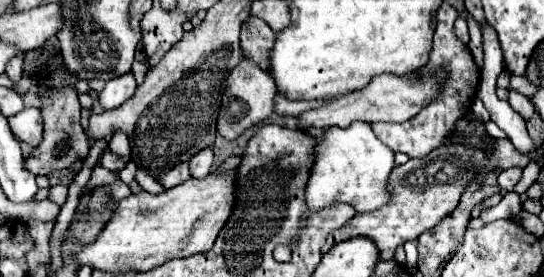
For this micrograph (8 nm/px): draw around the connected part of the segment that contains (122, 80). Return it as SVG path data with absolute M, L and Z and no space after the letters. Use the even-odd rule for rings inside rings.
M132 73L110 79L106 83L106 87L100 91L98 95L98 103L102 105L104 111L112 111L116 107L120 107L124 101L128 101L136 91L136 79Z

